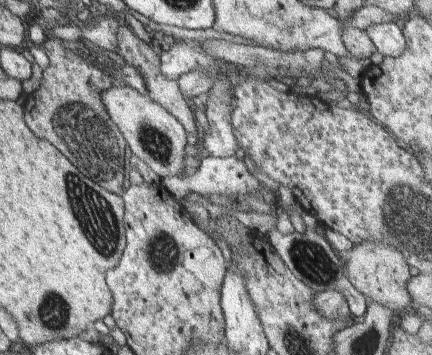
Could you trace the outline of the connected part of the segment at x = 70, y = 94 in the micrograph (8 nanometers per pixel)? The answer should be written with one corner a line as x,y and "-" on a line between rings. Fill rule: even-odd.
47,33
44,48
49,58
48,68
43,70
40,87
28,98
30,110
24,110
28,128
41,139
52,143
78,170
100,184
102,188
122,196
126,182
124,148
127,142
119,128
112,122
101,94
113,84
108,72
92,66
92,56
84,60
57,42

